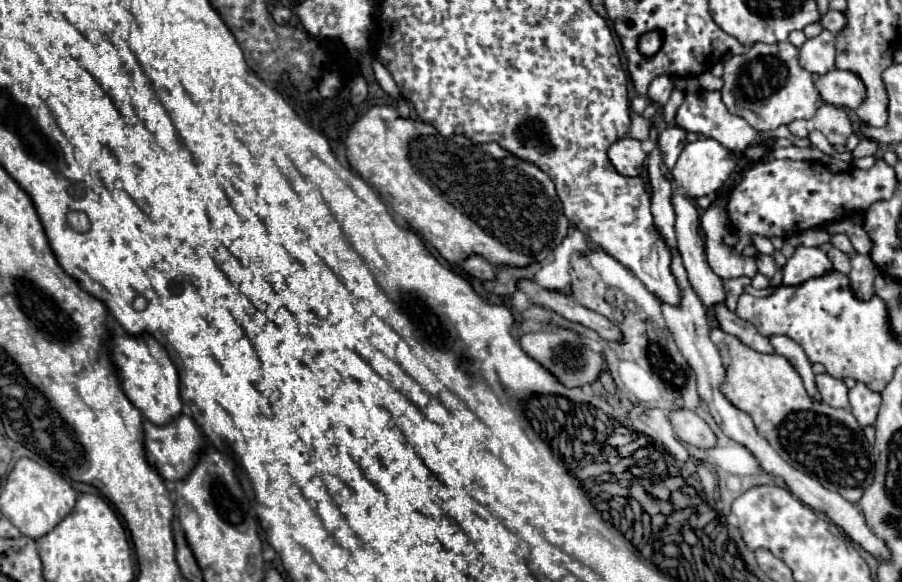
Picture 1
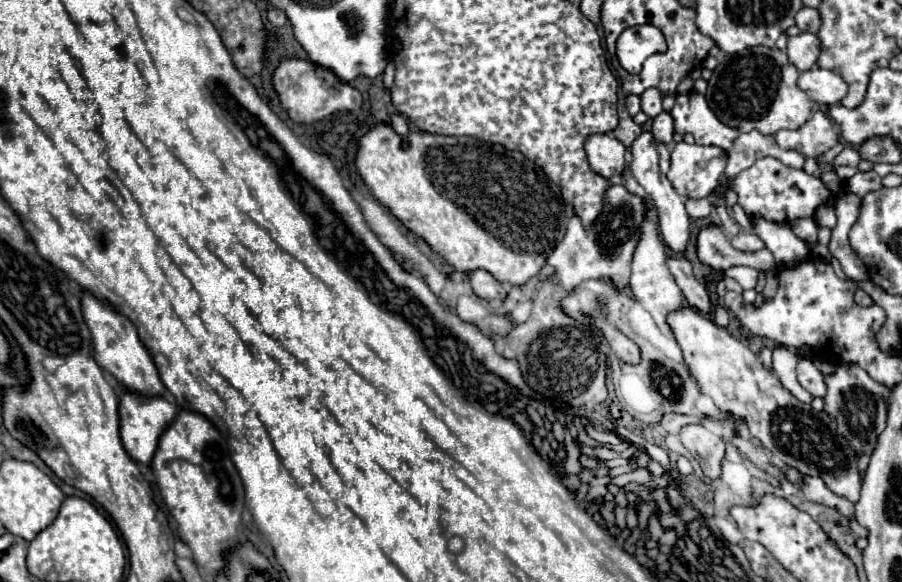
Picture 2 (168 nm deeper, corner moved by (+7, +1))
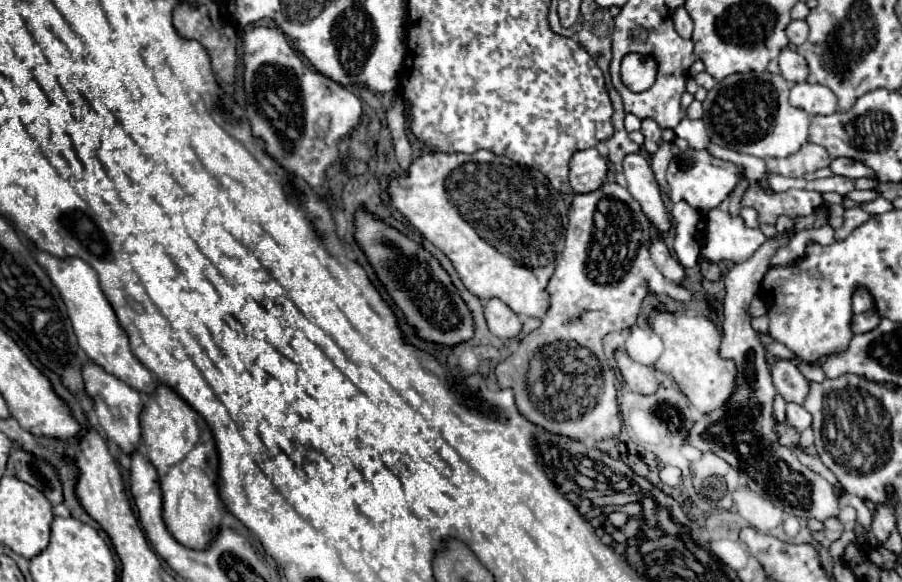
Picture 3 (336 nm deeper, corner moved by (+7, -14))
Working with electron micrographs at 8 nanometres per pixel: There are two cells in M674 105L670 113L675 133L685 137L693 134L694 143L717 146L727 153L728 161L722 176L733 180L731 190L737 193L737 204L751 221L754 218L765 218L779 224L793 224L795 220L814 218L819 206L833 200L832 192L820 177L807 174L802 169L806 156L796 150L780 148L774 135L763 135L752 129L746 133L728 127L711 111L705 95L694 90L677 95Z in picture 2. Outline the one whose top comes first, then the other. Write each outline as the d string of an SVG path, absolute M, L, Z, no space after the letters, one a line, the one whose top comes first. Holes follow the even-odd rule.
M694 90L689 91L688 94L679 94L675 98L674 105L670 111L672 120L674 120L674 132L678 132L685 137L689 137L688 134L693 134L695 136L695 138L692 138L694 143L705 146L717 146L723 149L727 153L728 161L722 176L725 176L727 180L735 179L741 171L752 166L755 161L766 157L781 160L783 164L786 164L790 168L802 169L806 162L806 156L796 152L796 150L780 148L779 144L776 144L774 135L763 135L758 130L752 129L748 133L741 132L737 128L728 127L727 124L723 124L715 116L714 112L711 111L711 108L709 108L704 94Z
M773 157L757 160L752 166L741 171L733 179L731 190L737 193L737 204L751 221L754 218L765 218L779 224L793 224L795 220L814 218L819 206L833 200L832 192L820 177L807 174L803 169L790 168Z

